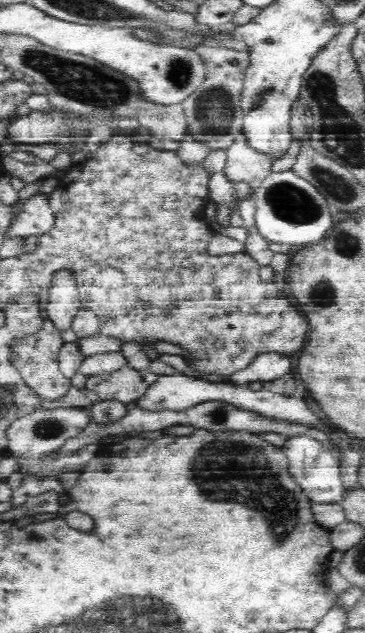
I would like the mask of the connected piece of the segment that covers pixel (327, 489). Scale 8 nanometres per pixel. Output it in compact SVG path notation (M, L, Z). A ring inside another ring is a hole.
M298 432L287 437L283 448L292 478L298 483L311 503L316 505L342 505L342 501L345 499L345 490L342 479L340 479L341 475L336 458L329 446L326 446L322 440L314 438L314 436Z

